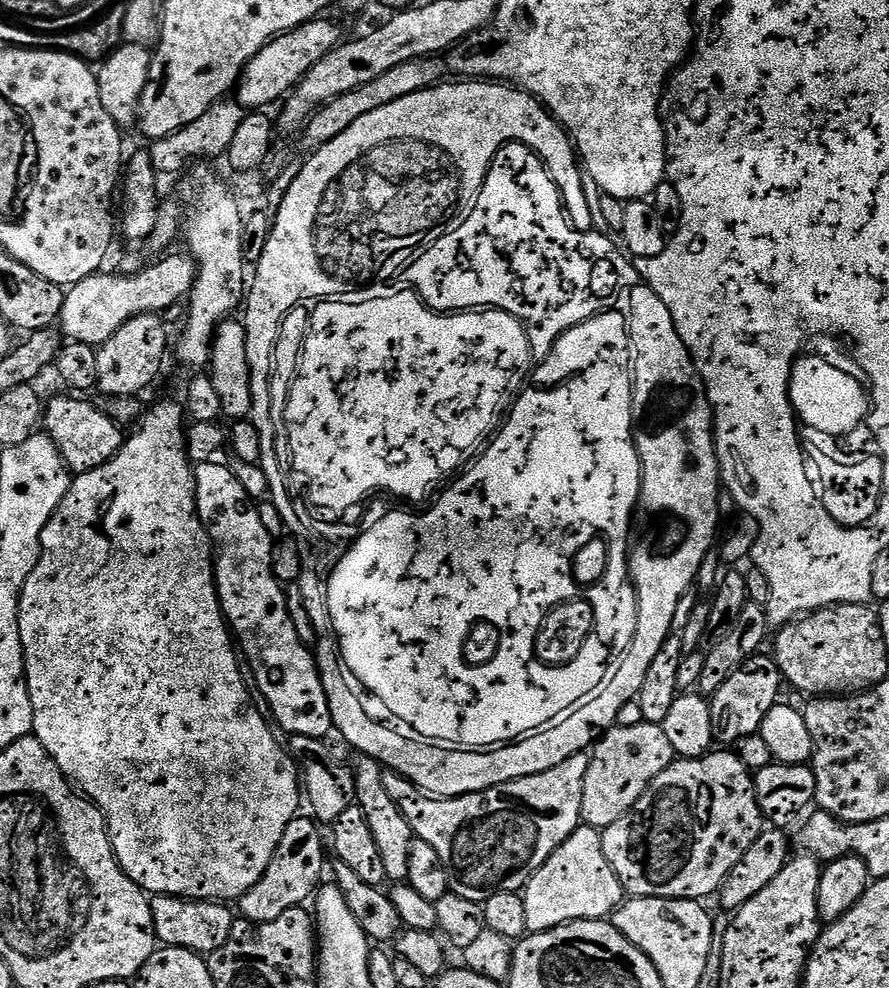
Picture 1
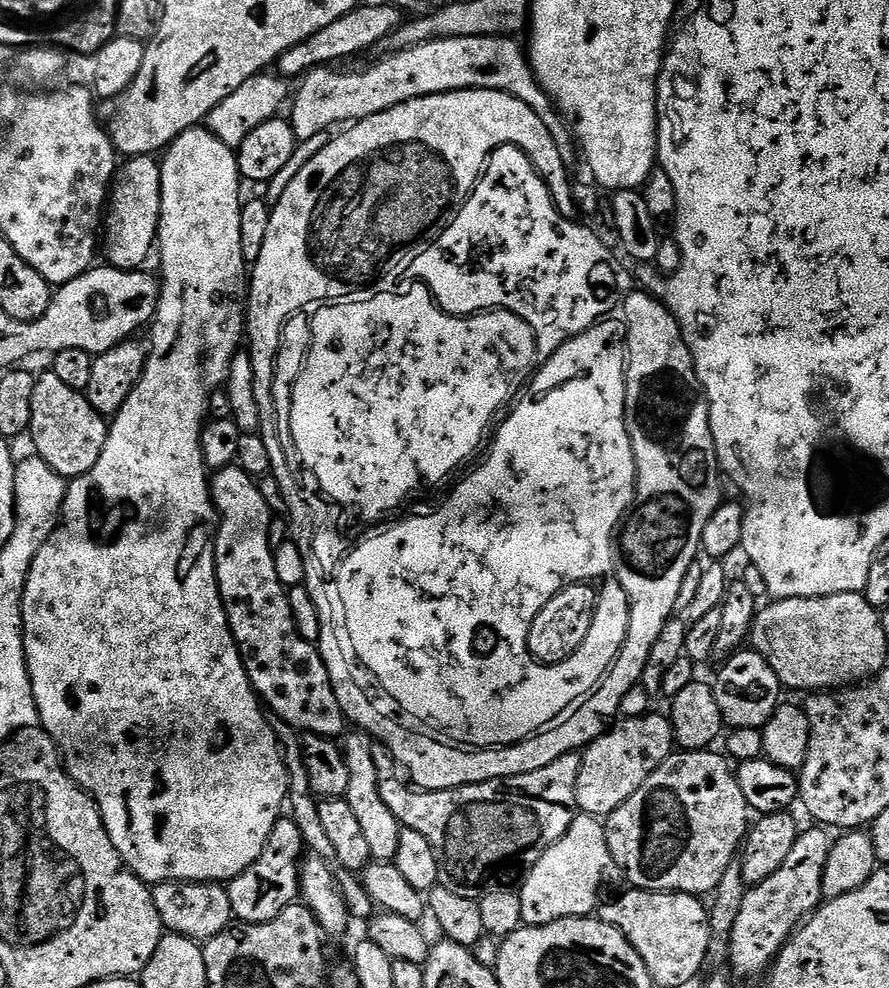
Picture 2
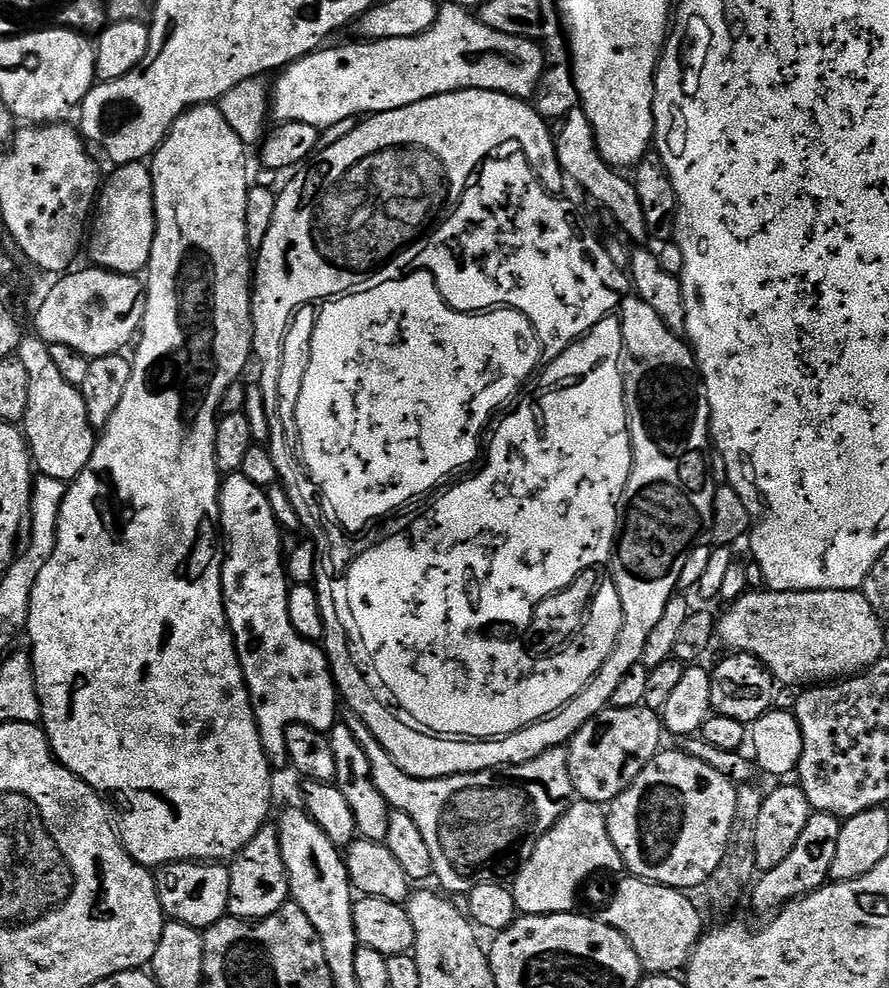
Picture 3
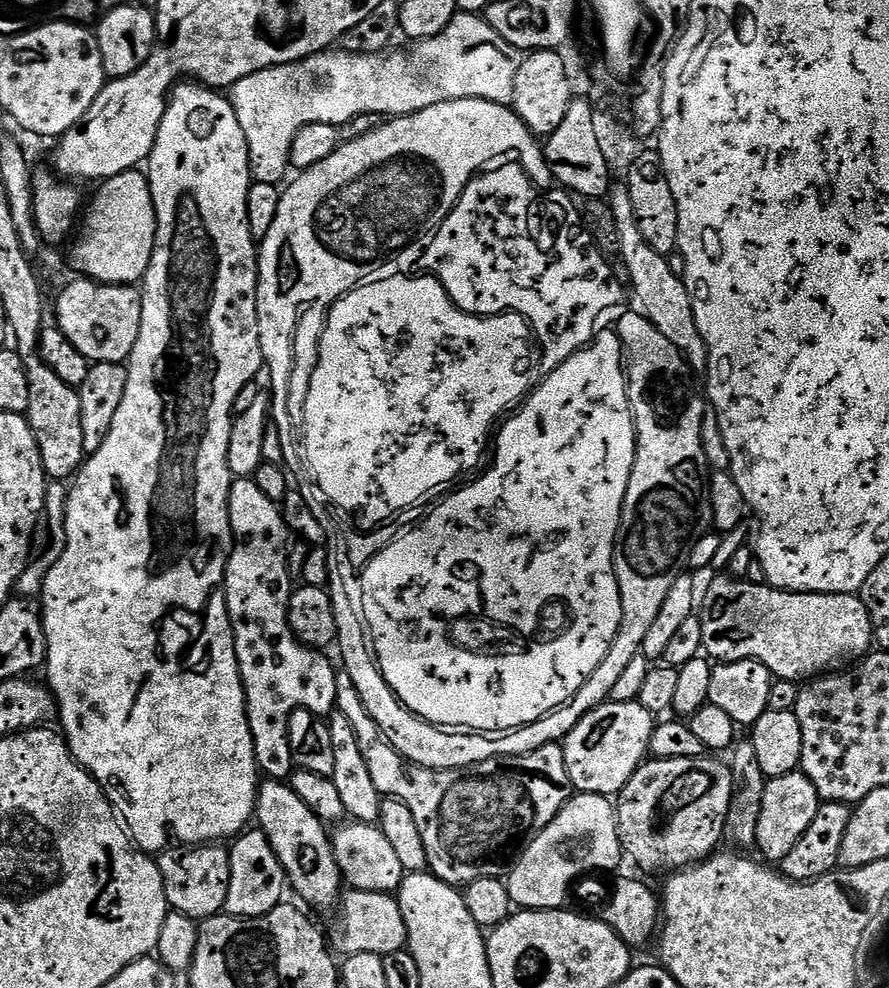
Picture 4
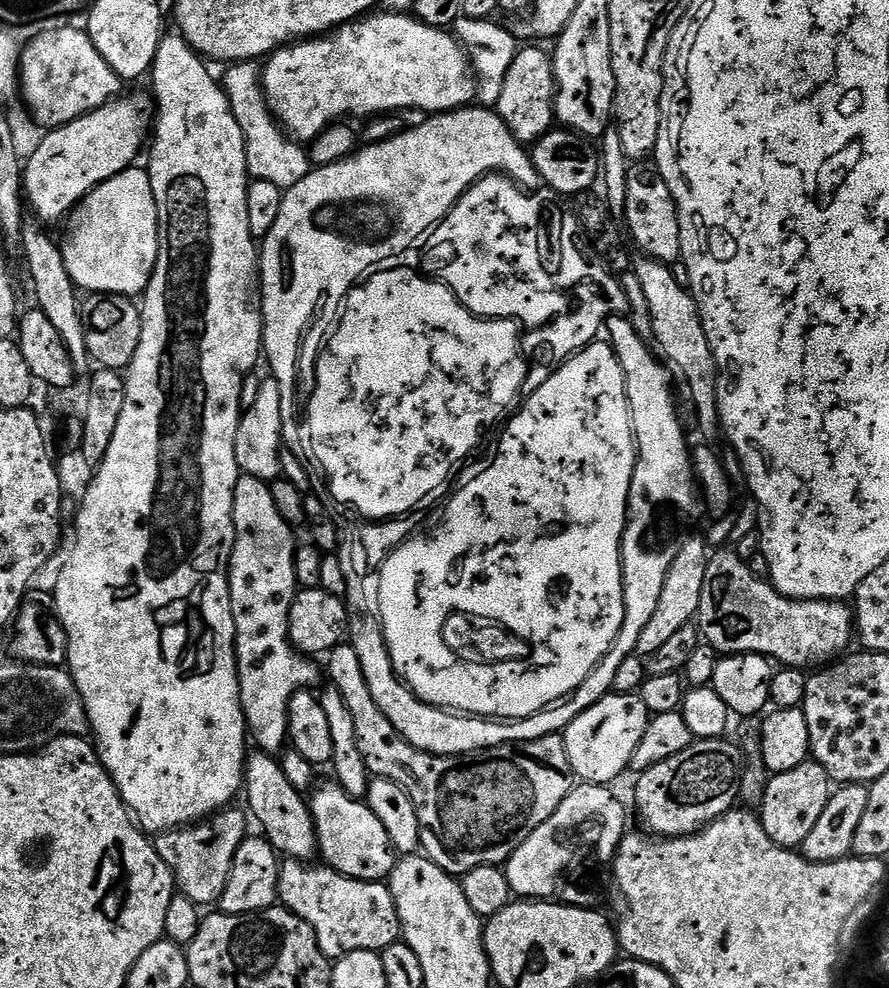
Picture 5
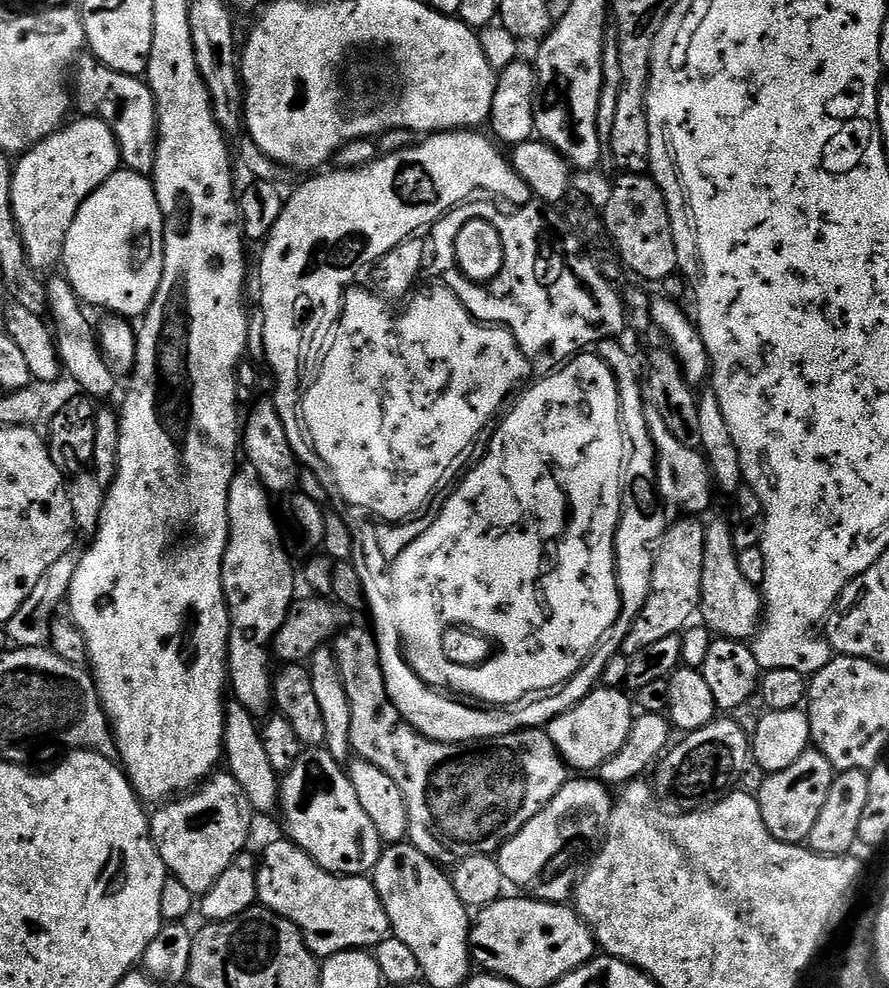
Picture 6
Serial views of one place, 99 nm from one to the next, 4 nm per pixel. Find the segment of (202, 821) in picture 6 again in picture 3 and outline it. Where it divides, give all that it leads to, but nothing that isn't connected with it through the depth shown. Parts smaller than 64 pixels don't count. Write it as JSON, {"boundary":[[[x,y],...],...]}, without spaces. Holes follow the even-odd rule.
{"boundary":[[[183,860],[155,869],[156,893],[165,917],[173,924],[203,930],[229,915],[231,867],[220,862]]]}

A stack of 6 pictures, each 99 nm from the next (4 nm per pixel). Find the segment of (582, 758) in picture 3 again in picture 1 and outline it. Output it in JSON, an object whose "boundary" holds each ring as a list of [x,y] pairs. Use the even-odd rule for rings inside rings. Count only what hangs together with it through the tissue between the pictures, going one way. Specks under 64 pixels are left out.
{"boundary":[[[646,723],[609,728],[591,749],[590,755],[590,770],[582,790],[582,820],[585,825],[599,830],[610,827],[626,815],[640,801],[650,782],[677,759],[663,727]]]}

